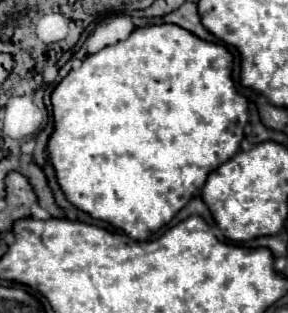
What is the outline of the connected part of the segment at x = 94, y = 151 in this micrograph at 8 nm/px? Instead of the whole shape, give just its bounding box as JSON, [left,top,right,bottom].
[47,25,247,241]

